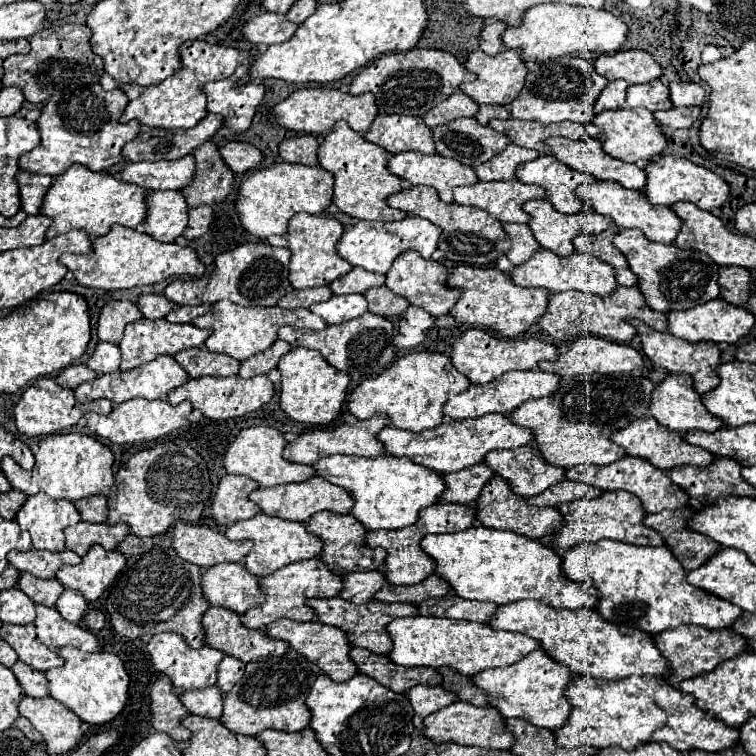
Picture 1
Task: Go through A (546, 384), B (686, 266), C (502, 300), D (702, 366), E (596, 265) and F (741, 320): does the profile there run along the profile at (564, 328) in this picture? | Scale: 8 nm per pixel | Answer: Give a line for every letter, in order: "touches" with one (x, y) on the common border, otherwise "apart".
A: apart
B: touches (646, 304)
C: touches (544, 310)
D: touches (646, 325)
E: touches (584, 291)
F: touches (666, 322)

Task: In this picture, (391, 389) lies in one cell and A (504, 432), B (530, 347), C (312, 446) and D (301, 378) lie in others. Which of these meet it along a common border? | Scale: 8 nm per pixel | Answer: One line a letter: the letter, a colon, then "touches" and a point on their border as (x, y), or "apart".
A: touches (415, 431)
B: touches (459, 371)
C: touches (377, 413)
D: touches (346, 396)

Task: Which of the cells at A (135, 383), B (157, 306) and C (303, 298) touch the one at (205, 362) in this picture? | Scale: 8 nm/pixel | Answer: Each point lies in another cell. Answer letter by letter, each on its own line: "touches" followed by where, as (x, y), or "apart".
A: touches (181, 366)
B: apart
C: apart

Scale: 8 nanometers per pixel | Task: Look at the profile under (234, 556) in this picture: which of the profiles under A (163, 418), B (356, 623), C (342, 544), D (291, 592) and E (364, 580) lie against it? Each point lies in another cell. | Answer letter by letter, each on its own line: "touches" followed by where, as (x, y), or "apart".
A: apart
B: apart
C: apart
D: apart
E: apart

